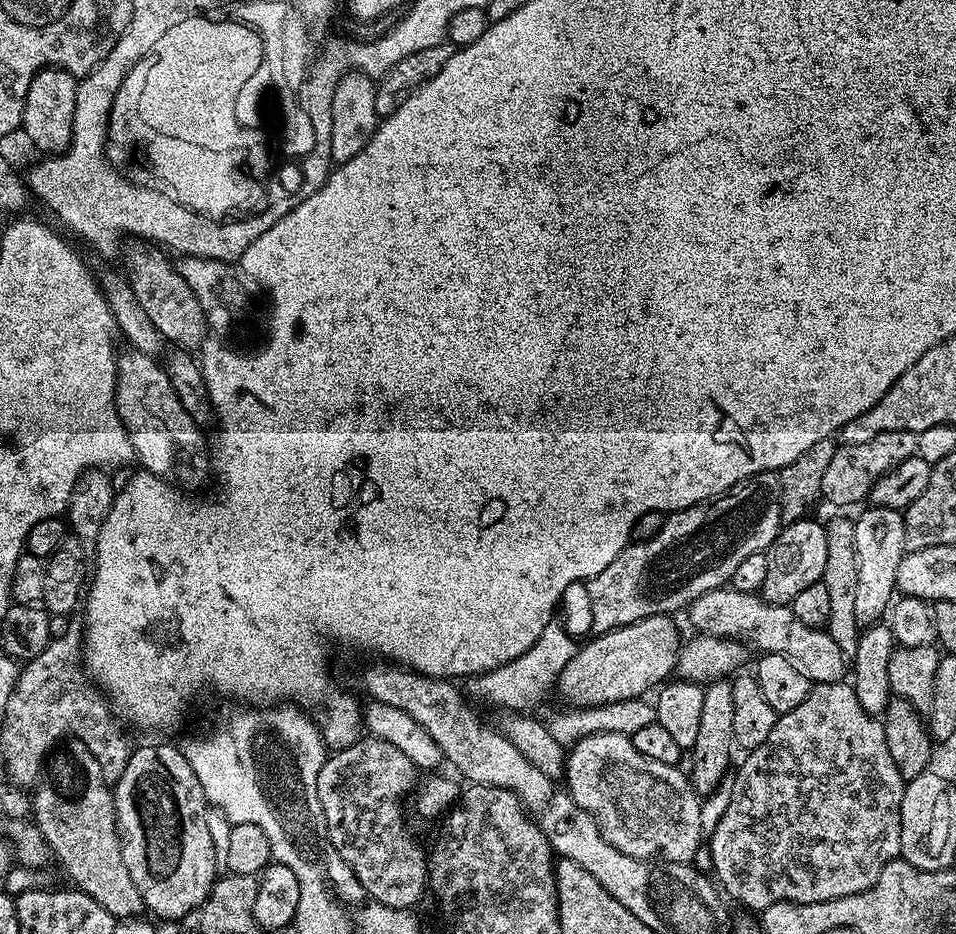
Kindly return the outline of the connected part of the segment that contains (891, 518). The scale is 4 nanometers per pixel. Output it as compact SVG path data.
M868 506L864 510L865 512L854 520L856 526L854 550L858 562L854 618L860 625L867 626L885 619L890 601L897 595L898 562L902 562L906 551L904 546L906 530L904 529L904 514L899 508Z

